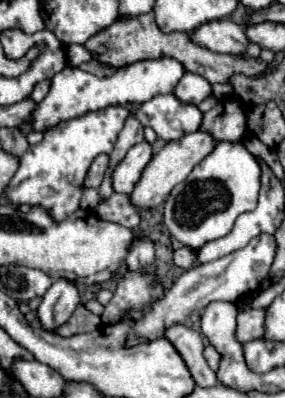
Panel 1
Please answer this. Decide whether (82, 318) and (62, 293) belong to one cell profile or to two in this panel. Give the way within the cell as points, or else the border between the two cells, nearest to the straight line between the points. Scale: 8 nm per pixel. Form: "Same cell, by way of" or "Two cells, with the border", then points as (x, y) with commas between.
Two cells, with the border (56, 333), (56, 330), (66, 324), (74, 310), (82, 302)

